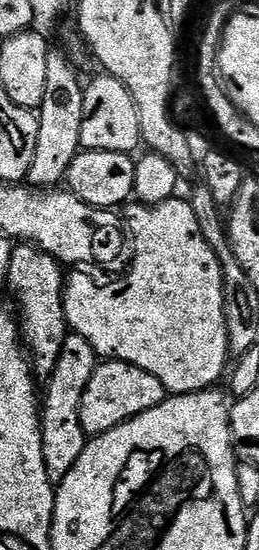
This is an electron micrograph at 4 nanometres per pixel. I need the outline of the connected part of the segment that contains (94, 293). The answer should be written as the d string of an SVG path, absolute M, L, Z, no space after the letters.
M175 197L163 203L157 203L154 207L147 207L145 203L134 201L125 208L124 215L128 220L130 236L134 238L134 259L130 262L129 271L125 272L121 277L111 278L109 280L111 283L106 283L101 287L86 272L89 270L71 270L74 272L69 272L66 280L66 291L62 295L64 313L66 314L66 326L73 334L85 337L92 345L94 352L103 360L131 363L148 373L152 373L152 377L156 377L160 381L160 385L164 385L171 396L191 395L197 391L209 391L217 384L214 382L222 374L222 378L227 374L228 363L226 367L226 358L231 358L232 355L230 350L230 334L226 328L226 294L224 293L224 277L222 276L220 261L216 257L212 245L208 245L208 241L204 239L204 233L200 231L200 221L196 221L196 213L192 209L190 202L185 198Z

